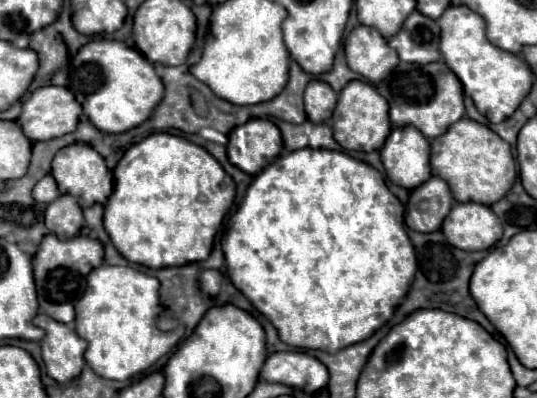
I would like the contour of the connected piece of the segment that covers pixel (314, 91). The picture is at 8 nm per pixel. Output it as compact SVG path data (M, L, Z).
M311 80L305 88L305 112L307 118L315 124L327 122L333 114L333 108L337 104L337 92L321 80Z

